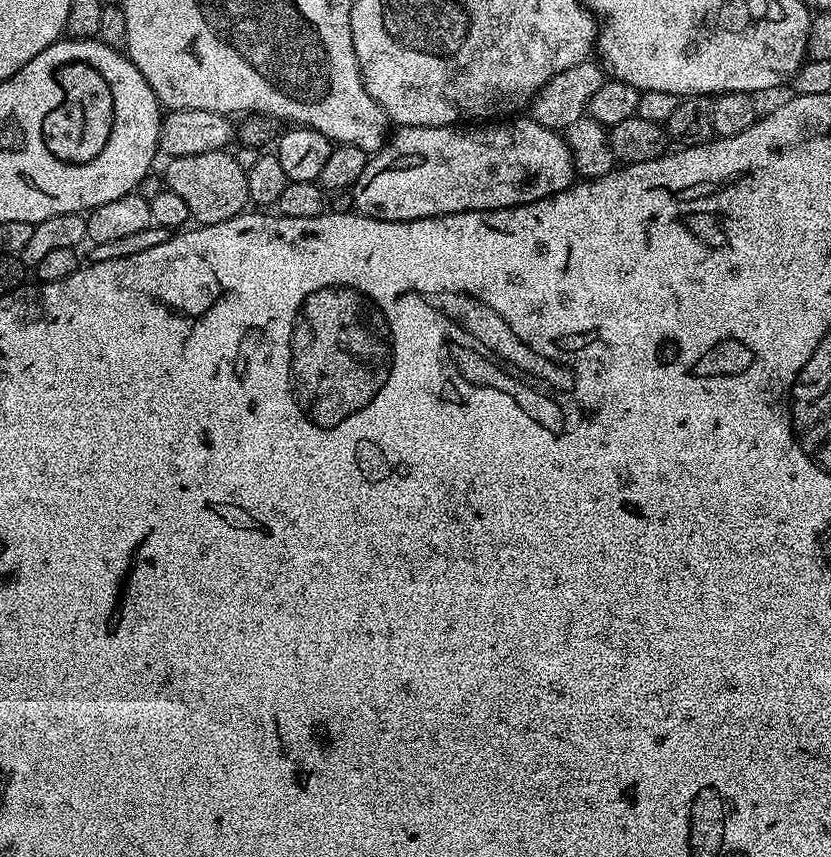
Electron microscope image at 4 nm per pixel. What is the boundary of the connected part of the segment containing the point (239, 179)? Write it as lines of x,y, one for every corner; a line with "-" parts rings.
231,151
173,156
167,163
164,170
162,169
163,183
170,190
174,190
174,194
180,195
185,200
192,220
197,225
226,222
239,216
249,207
246,169
238,166
236,157

